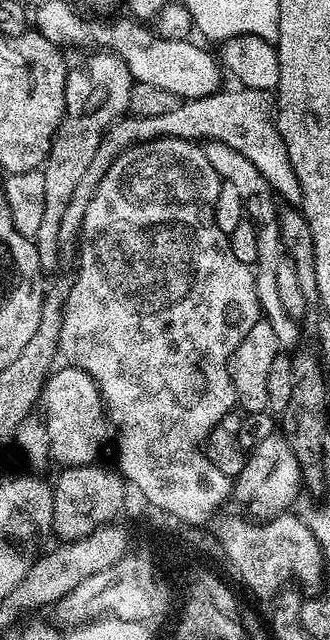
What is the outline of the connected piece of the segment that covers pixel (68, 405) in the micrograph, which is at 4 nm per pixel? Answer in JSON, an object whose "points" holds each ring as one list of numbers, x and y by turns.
{"points":[[71,366,57,367,44,383,44,391,40,394,39,407,44,408,42,419,48,431,48,451,53,461,57,460,57,465,73,468,83,464,95,464,101,458,100,447,110,440,110,421,108,413,104,411,104,400,100,397,98,386,90,374,81,368]]}

